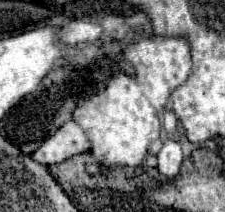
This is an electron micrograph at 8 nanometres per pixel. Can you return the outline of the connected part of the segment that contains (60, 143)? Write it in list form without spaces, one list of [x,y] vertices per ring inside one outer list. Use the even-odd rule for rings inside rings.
[[[68,121],[48,141],[44,141],[32,157],[38,163],[60,163],[60,161],[74,157],[78,153],[84,153],[88,149],[90,149],[90,143],[88,143],[84,131],[74,121]]]

